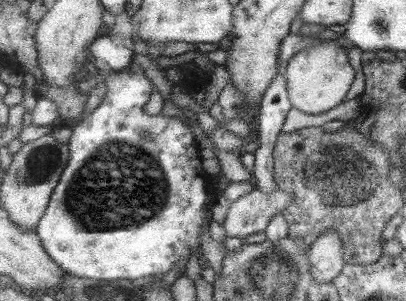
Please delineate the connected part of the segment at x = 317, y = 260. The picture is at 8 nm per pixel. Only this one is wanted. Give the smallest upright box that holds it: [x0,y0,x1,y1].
[308,230,347,283]

